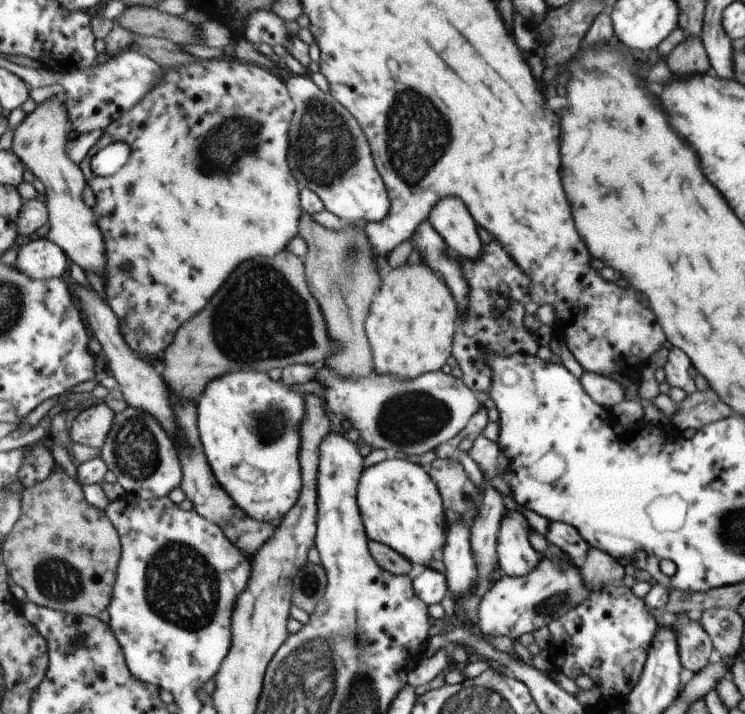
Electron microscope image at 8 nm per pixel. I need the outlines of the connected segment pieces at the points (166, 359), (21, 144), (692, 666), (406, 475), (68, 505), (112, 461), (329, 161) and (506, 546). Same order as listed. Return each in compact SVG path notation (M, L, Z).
M285 249L271 258L257 256L255 260L247 260L243 266L239 266L237 272L229 276L229 284L225 284L225 288L213 296L205 310L193 316L193 320L185 324L181 332L177 332L177 340L169 346L165 356L161 356L165 370L161 375L170 390L179 398L198 402L213 380L232 372L261 368L255 371L267 373L271 368L283 369L297 362L314 366L322 363L337 350L337 344L329 340L324 316L320 307L317 308L317 302L307 292L305 282L303 260Z
M51 95L27 115L25 122L14 131L11 153L19 156L27 166L30 178L38 183L41 192L46 194L49 210L49 234L47 238L64 248L71 261L83 271L103 275L107 270L107 248L105 236L95 220L95 212L85 204L83 192L88 185L80 165L67 156L67 142L72 137L67 132L69 110L64 97Z
M686 612L673 614L671 628L677 640L677 652L685 675L694 675L707 666L709 654L713 650L709 636L696 619Z
M389 455L361 472L356 504L369 539L389 545L409 560L409 564L428 566L431 554L439 550L445 540L445 514L439 495L436 483L421 465L409 462L404 456Z
M60 464L54 467L45 482L23 489L23 514L13 527L13 532L7 536L3 552L14 582L25 590L27 598L35 604L79 616L99 616L109 608L121 562L119 532L105 511L95 508L87 500L84 487L66 474Z
M127 405L123 412L116 414L101 456L125 492L132 492L145 500L169 496L169 492L180 488L181 480L184 480L184 468L176 444L159 420L141 408Z
M295 74L285 79L285 86L293 102L293 112L287 130L287 166L291 176L299 184L299 190L311 190L321 200L324 209L335 214L342 222L364 220L366 224L383 220L389 212L389 198L379 173L375 170L369 143L357 124L356 117L328 92L322 92L317 88L310 77Z
M517 510L503 512L495 538L497 566L503 575L523 576L537 566L539 554L531 548L527 538L531 531L521 512Z

